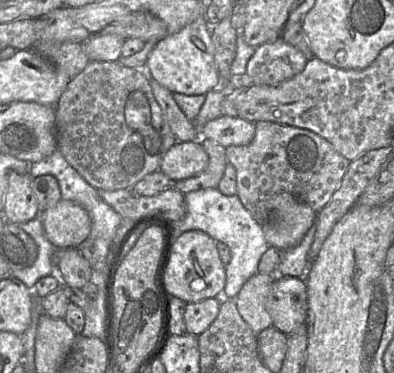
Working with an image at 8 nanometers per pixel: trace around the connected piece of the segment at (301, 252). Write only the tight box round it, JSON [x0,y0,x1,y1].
[276,215,317,281]

